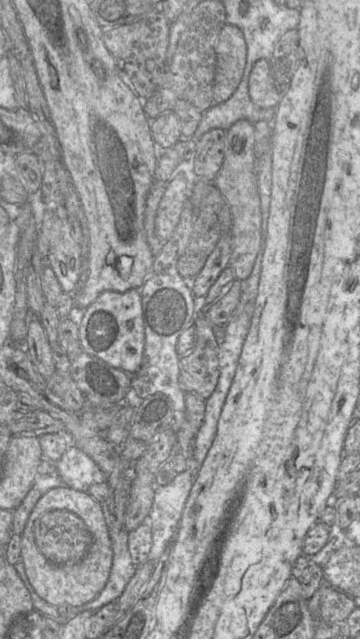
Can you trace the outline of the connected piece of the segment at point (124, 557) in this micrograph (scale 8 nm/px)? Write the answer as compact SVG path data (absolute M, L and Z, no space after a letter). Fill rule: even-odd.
M112 490L111 497L101 503L101 507L113 551L109 577L104 588L93 600L81 606L71 607L70 618L74 618L85 610L95 612L102 606L117 601L136 571L136 566L132 563L128 549L128 532L123 528L123 525L119 524L114 515Z

